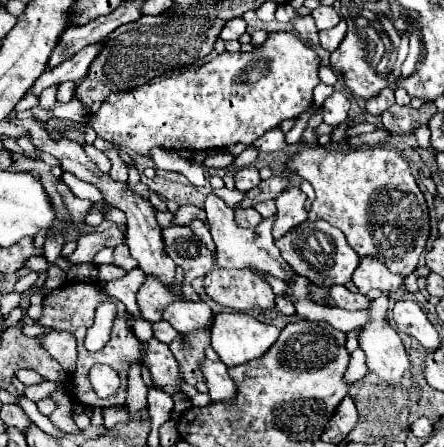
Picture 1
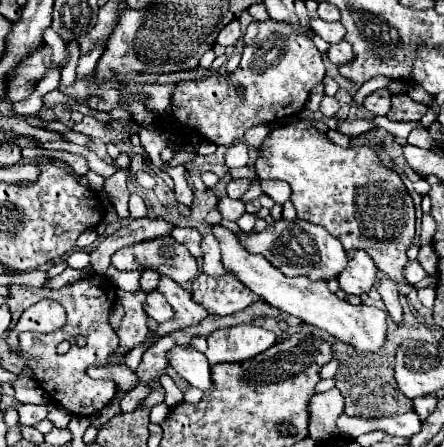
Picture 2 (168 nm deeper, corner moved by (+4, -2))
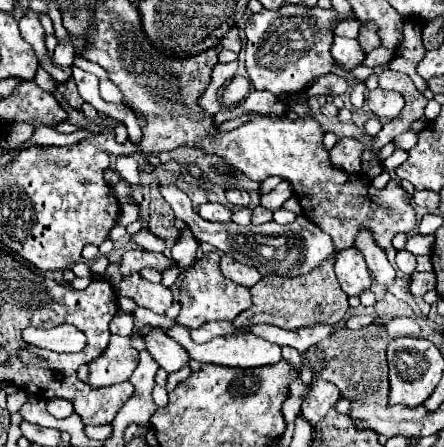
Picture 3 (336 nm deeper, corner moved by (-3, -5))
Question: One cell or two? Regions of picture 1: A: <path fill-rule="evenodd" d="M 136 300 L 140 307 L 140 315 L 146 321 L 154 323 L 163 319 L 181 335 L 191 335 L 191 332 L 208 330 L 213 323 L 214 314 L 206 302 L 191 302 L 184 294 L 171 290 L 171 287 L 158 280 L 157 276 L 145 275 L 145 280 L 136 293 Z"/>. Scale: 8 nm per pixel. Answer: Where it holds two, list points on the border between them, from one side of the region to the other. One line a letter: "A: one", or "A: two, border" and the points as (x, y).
A: two, border (187, 300), (177, 300), (170, 303), (163, 310), (162, 318)

